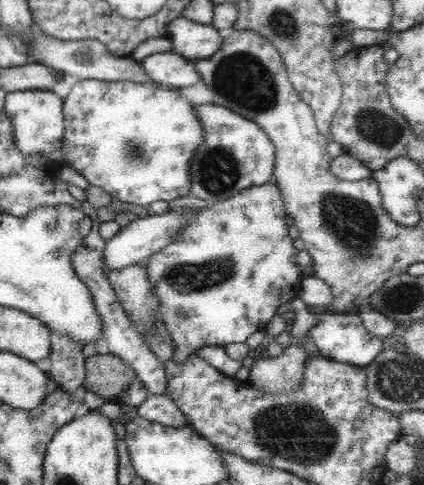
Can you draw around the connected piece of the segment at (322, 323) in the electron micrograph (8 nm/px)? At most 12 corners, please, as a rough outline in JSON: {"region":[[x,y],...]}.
{"region":[[317,315],[319,355],[367,367],[383,349],[357,315]]}

